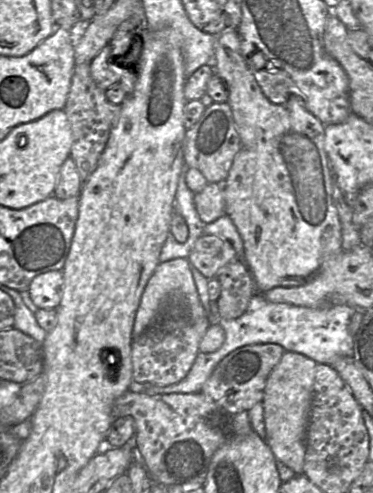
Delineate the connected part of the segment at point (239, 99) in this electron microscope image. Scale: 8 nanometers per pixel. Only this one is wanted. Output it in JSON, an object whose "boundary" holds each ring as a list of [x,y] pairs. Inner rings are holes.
{"boundary":[[[238,29],[225,30],[216,36],[214,50],[215,54],[211,64],[214,67],[215,75],[218,75],[228,88],[229,98],[227,103],[232,110],[233,119],[240,136],[240,149],[233,160],[228,177],[222,185],[224,191],[225,214],[231,218],[243,241],[243,261],[253,277],[255,289],[261,294],[274,287],[297,287],[305,285],[316,278],[324,270],[328,262],[342,250],[342,227],[333,200],[334,175],[324,148],[325,125],[304,107],[301,100],[291,99],[283,105],[277,105],[270,102],[264,95],[252,71],[241,55]]]}

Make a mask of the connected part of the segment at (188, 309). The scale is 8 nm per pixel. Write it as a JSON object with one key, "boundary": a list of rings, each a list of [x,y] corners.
{"boundary":[[[176,258],[157,265],[141,296],[133,326],[133,339],[153,329],[168,309],[177,309],[178,313],[190,319],[200,319],[205,316],[205,309],[192,277],[191,265],[186,258]]]}

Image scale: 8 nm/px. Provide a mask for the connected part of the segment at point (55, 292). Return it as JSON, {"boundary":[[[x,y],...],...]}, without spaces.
{"boundary":[[[52,270],[37,275],[31,281],[28,292],[38,309],[54,309],[58,307],[63,292],[63,274]]]}

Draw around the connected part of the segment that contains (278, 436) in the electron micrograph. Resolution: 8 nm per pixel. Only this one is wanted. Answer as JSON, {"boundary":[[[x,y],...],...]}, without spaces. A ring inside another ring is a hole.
{"boundary":[[[285,351],[280,362],[267,378],[263,406],[266,439],[276,460],[297,475],[303,475],[306,452],[305,437],[308,426],[313,384],[317,363],[297,352]]]}

